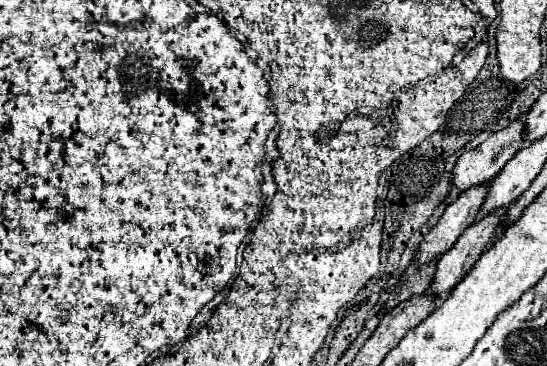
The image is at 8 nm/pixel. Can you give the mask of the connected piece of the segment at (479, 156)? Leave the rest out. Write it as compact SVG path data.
M517 118L507 128L495 132L481 146L471 150L471 154L465 152L457 160L453 170L455 188L463 192L475 184L489 182L525 142L525 122L523 118Z

